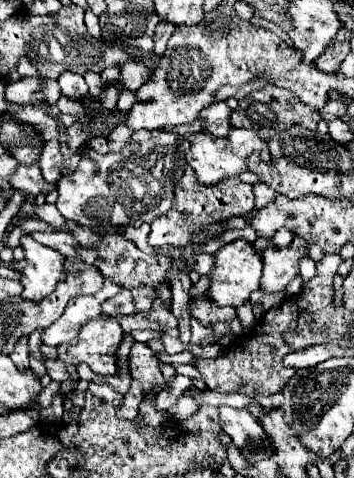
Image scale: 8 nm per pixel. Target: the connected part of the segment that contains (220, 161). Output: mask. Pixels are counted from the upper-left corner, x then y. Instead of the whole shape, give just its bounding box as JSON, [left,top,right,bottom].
[185,129,271,185]

